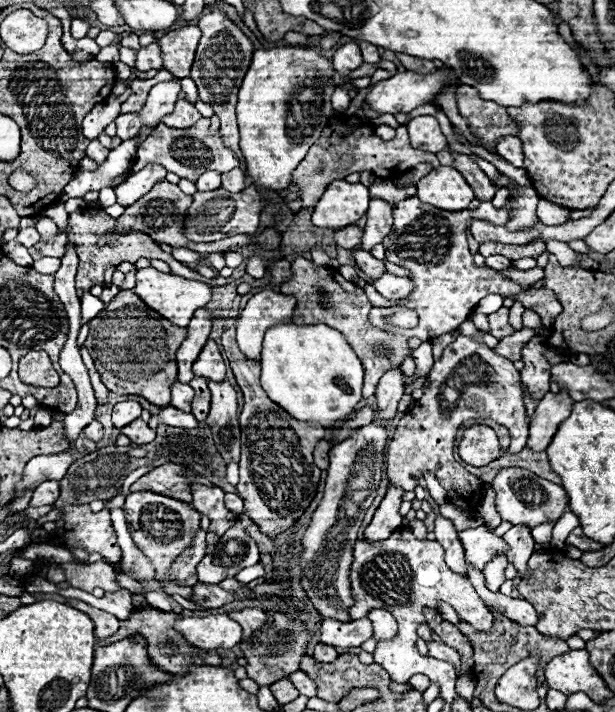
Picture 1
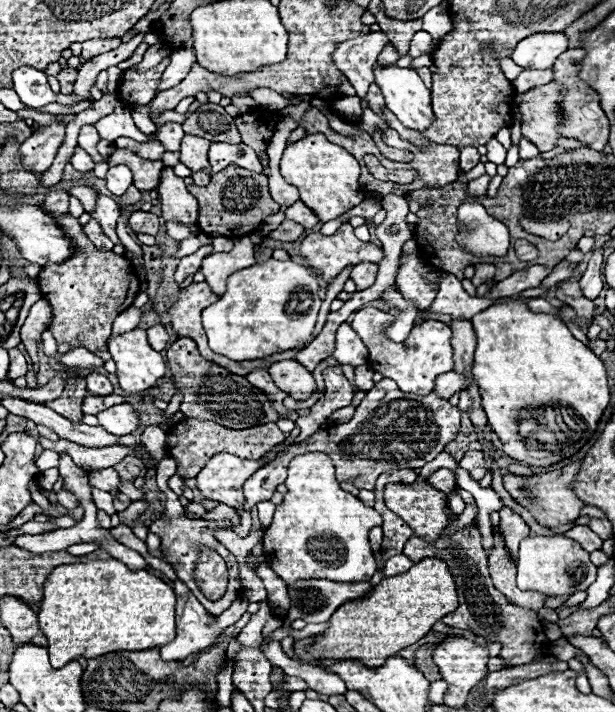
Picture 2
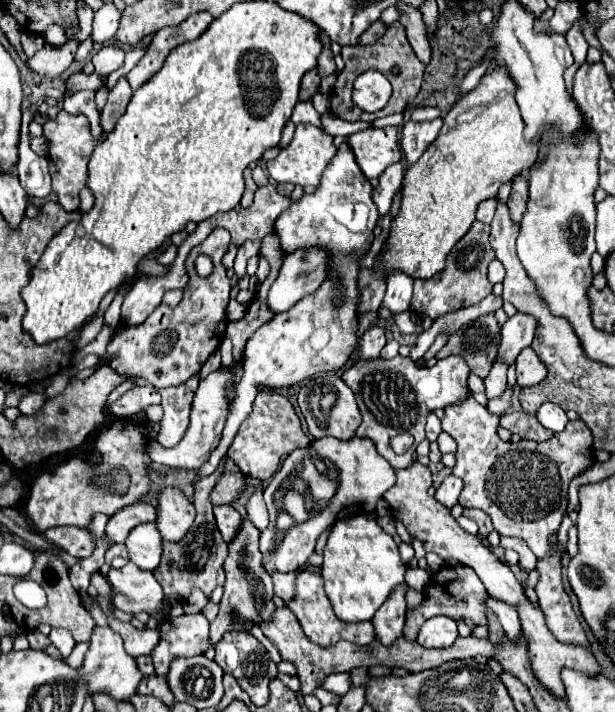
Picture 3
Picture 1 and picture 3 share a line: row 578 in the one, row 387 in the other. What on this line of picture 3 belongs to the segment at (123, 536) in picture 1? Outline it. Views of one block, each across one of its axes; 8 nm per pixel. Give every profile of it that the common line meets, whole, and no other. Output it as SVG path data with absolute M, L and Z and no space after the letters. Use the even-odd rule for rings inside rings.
M144 386L144 390L130 390L124 396L120 396L114 404L110 404L110 412L114 416L132 416L142 412L150 404L160 404L160 392L154 386Z

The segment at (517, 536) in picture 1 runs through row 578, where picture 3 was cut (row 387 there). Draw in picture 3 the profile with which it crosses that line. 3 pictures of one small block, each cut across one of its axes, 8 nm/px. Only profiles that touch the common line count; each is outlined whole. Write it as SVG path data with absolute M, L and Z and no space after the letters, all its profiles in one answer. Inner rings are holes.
M530 346L524 348L524 352L520 352L520 356L516 358L516 382L518 382L518 386L522 386L522 388L534 386L540 380L544 380L544 376L546 376L544 362L536 356L536 352Z

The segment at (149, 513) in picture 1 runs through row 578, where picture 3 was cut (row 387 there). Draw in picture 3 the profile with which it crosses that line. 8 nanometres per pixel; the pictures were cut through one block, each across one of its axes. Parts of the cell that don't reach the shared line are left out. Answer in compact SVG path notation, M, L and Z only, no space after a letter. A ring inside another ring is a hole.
M214 230L202 244L192 248L186 260L190 282L184 288L184 298L180 304L176 308L160 304L140 326L122 326L114 332L114 338L108 344L108 364L118 374L142 378L154 388L162 390L168 386L180 386L190 376L200 372L210 354L218 350L226 332L226 306L230 300L232 282L226 276L226 268L222 266L222 256L228 250L228 244L228 230ZM200 254L210 256L214 262L214 270L206 278L196 274L194 262Z

